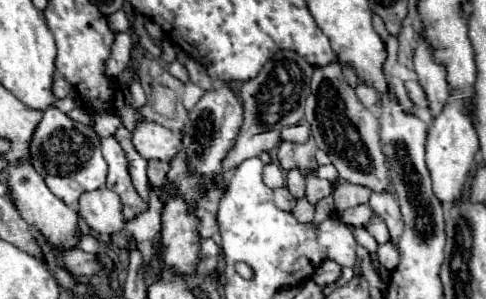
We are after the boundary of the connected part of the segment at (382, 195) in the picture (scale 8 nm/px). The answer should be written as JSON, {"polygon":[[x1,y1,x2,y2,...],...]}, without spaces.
{"polygon":[[378,191,378,193,370,195,368,203,380,217,384,217,384,221,390,229,390,235,392,235,392,243,396,245,396,241,402,233,402,219,400,219,400,209,398,209,396,197,390,191]]}

